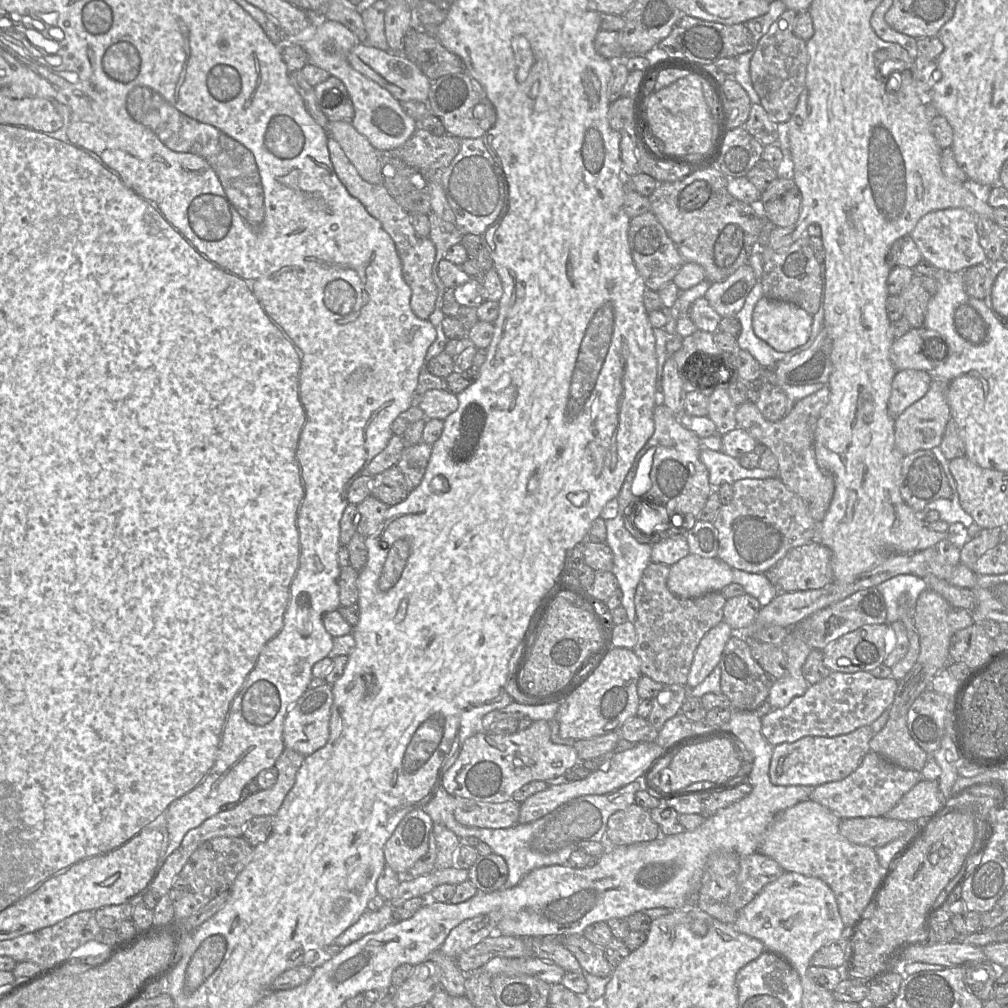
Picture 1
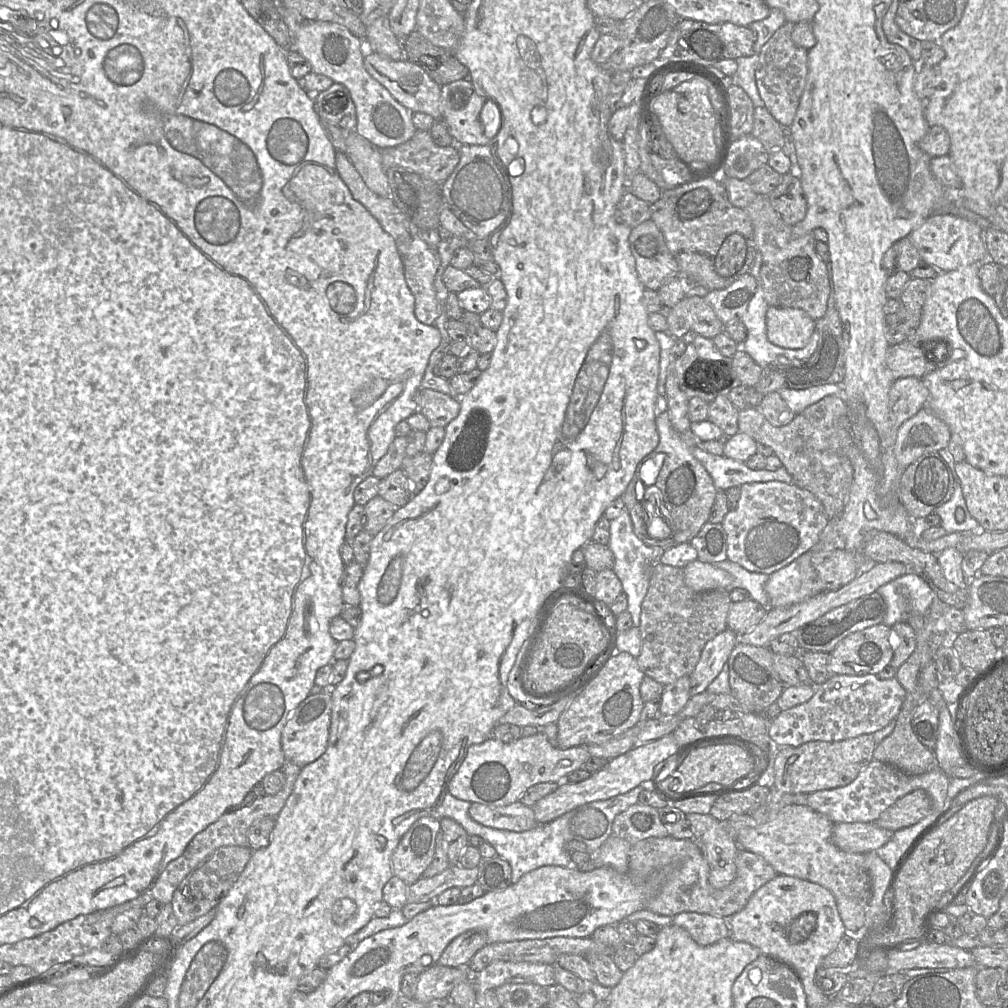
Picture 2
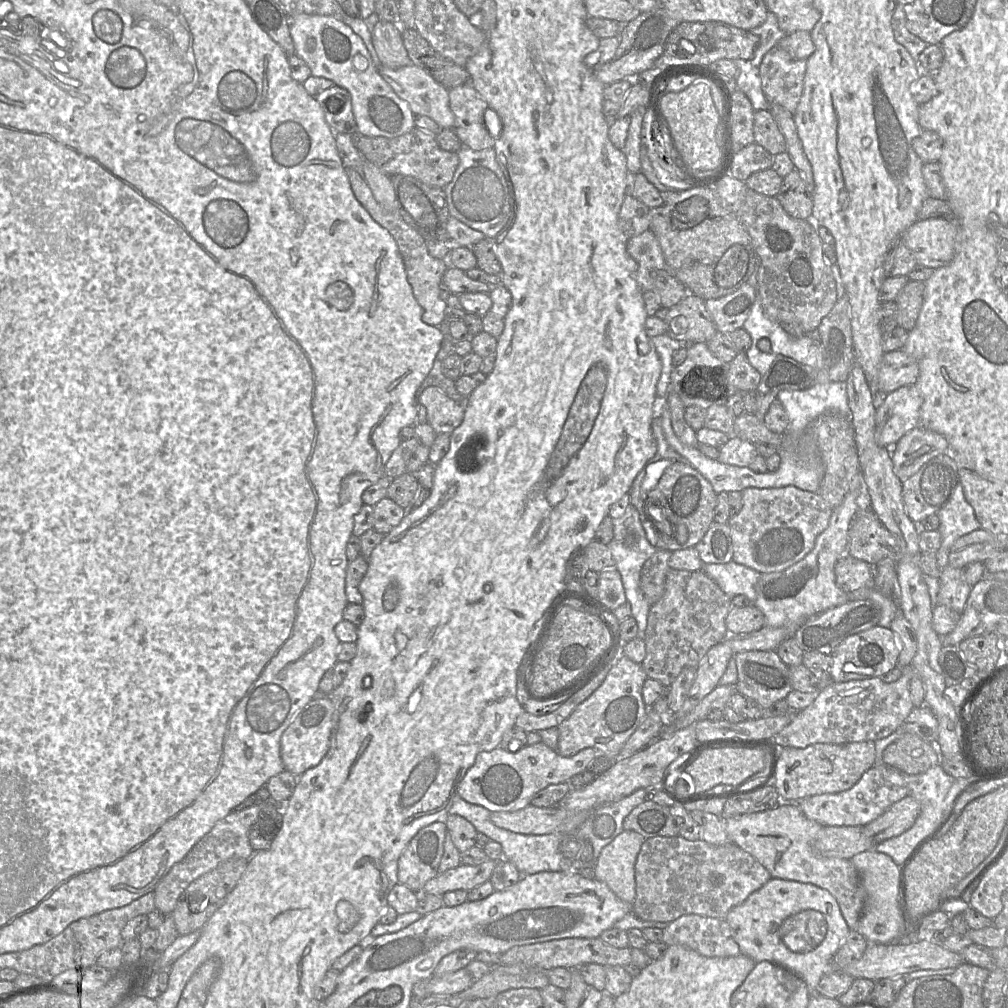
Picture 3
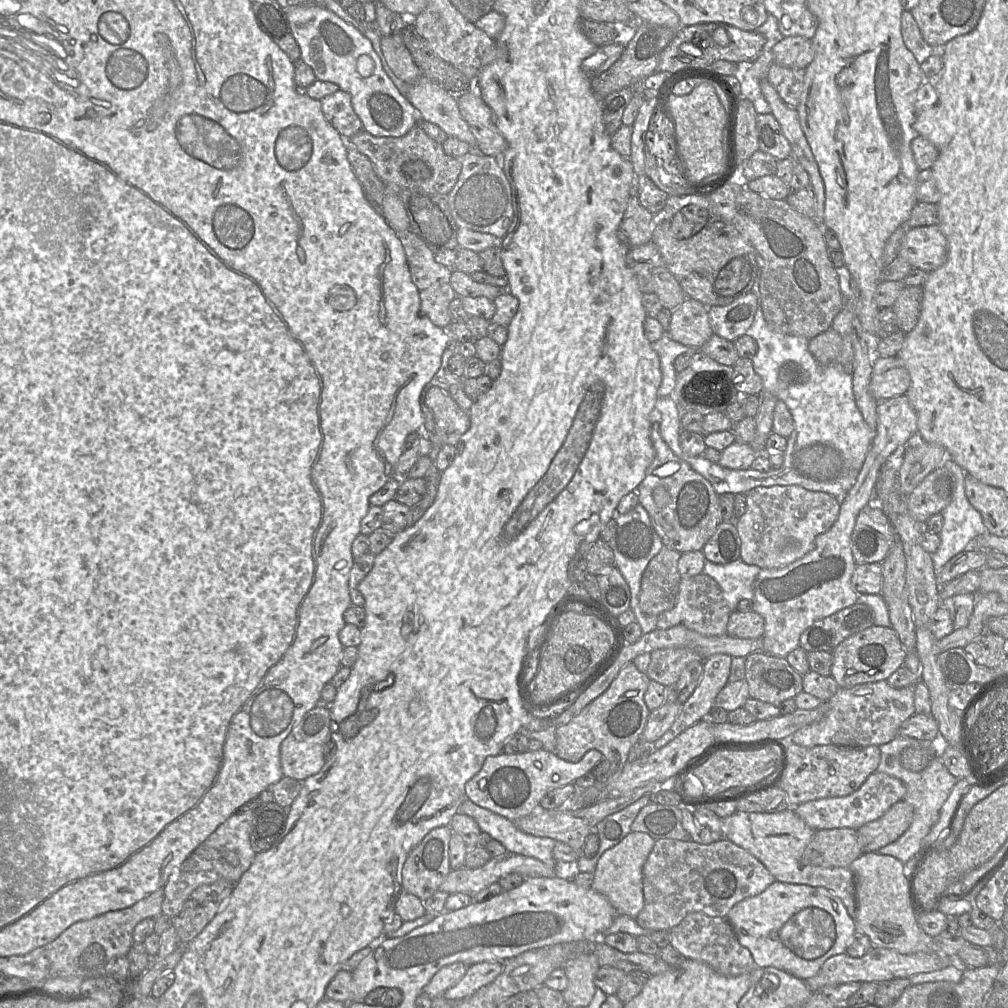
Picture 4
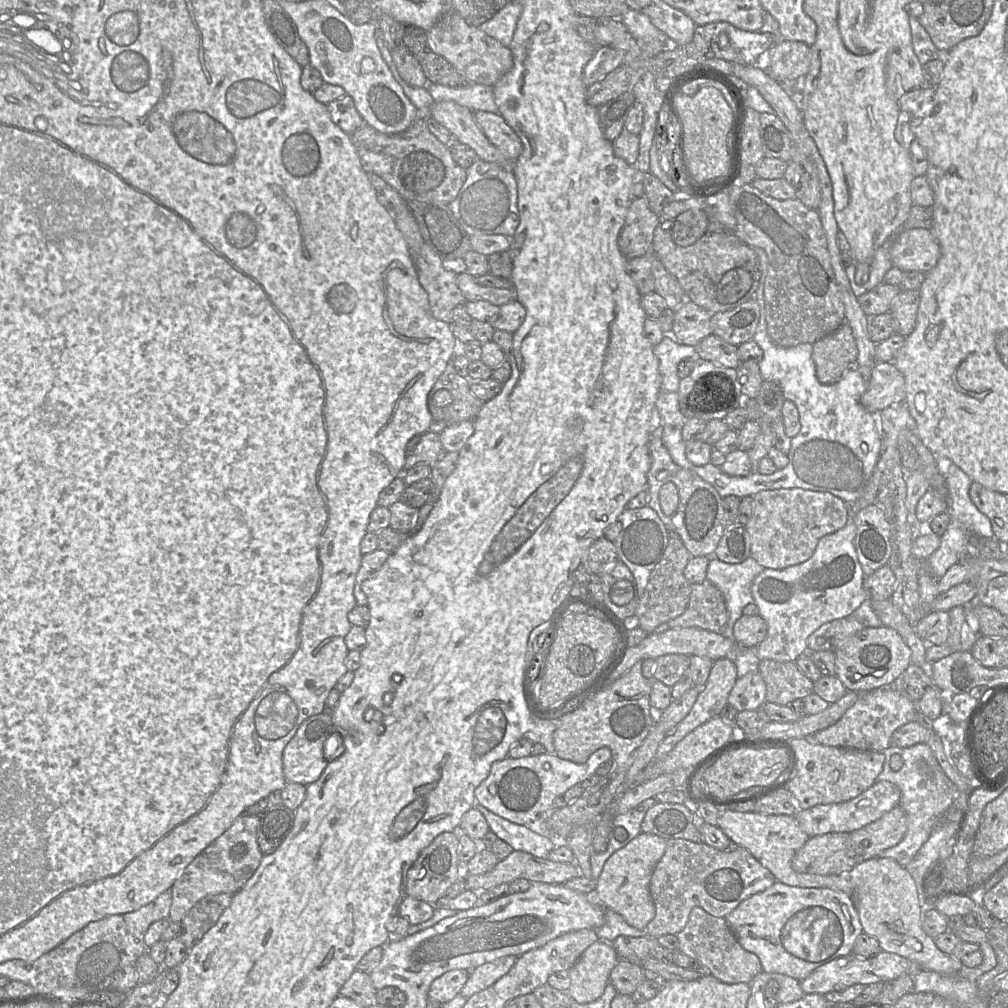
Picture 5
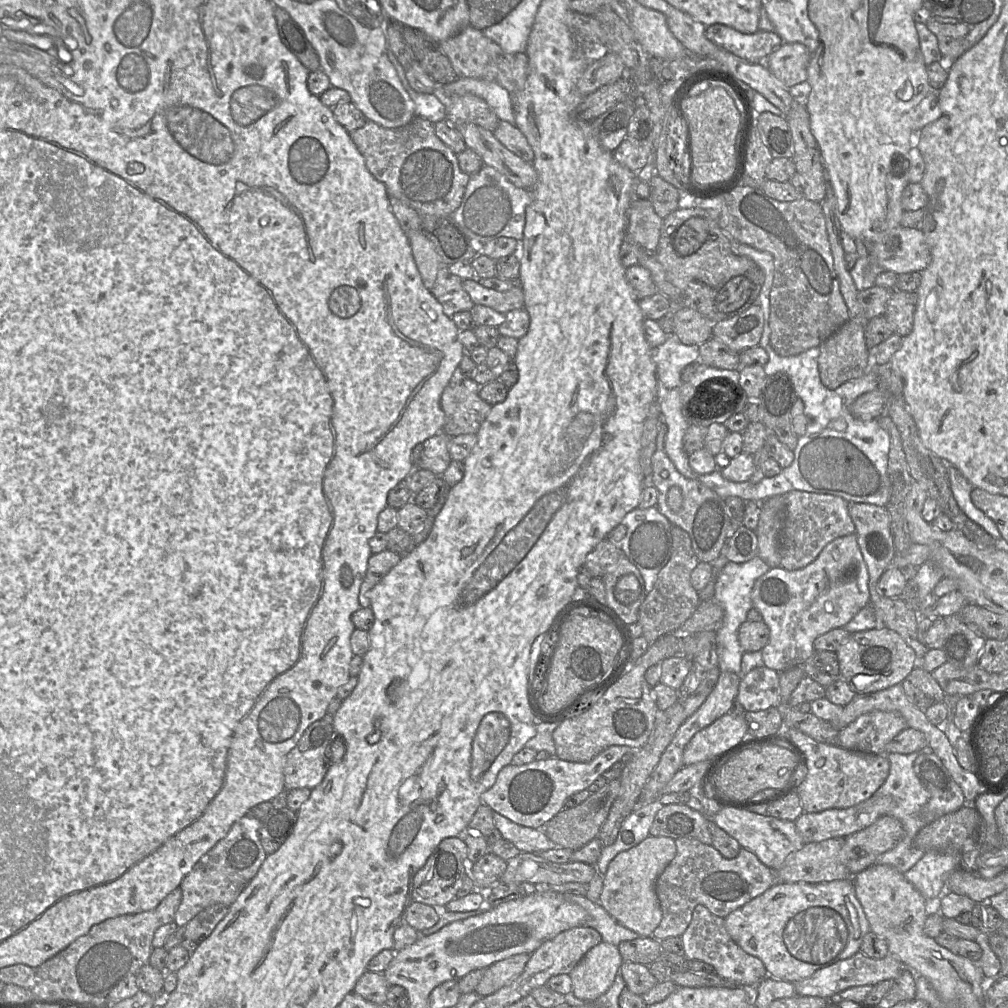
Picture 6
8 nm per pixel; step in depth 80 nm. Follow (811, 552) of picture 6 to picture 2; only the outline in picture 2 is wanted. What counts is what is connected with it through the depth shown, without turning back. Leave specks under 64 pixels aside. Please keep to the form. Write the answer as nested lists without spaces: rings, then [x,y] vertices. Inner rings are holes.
[[[780,481],[746,483],[739,488],[736,509],[728,511],[721,523],[727,535],[727,560],[750,572],[771,575],[817,544],[829,518],[811,492]]]

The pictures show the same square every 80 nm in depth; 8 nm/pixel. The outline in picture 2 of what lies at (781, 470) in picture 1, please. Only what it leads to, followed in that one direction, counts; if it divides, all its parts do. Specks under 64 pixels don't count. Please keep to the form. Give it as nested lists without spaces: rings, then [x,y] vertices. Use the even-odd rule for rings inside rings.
[[[832,395],[826,396],[822,398],[821,400],[819,400],[818,402],[808,406],[802,412],[796,414],[790,423],[780,427],[775,427],[771,425],[763,416],[763,414],[761,413],[758,407],[748,406],[747,408],[740,410],[738,412],[737,421],[738,421],[739,432],[745,433],[749,435],[752,439],[754,439],[756,442],[761,442],[773,449],[774,455],[776,455],[780,459],[782,467],[784,467],[787,470],[787,472],[792,476],[793,483],[797,485],[798,487],[811,492],[822,503],[829,519],[833,517],[839,517],[848,499],[849,491],[854,478],[853,466],[850,460],[846,456],[844,456],[846,454],[846,449],[849,446],[851,446],[854,442],[854,439],[851,433],[851,428],[850,428],[850,411],[846,402],[841,397],[832,396]]]

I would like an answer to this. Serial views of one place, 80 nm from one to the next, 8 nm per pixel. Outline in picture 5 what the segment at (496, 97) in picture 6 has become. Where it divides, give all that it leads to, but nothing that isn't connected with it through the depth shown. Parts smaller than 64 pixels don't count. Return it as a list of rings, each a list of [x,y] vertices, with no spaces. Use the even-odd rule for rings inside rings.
[[[476,83],[465,87],[427,84],[426,88],[434,102],[454,101],[471,111],[498,113],[491,86]]]

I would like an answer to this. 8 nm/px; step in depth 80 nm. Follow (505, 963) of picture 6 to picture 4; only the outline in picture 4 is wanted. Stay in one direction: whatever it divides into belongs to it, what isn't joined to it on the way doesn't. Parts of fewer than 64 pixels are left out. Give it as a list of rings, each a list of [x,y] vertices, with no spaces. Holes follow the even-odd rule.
[[[480,962],[468,967],[464,977],[449,988],[443,997],[450,1001],[461,1001],[480,988],[493,982],[503,971],[503,962]]]

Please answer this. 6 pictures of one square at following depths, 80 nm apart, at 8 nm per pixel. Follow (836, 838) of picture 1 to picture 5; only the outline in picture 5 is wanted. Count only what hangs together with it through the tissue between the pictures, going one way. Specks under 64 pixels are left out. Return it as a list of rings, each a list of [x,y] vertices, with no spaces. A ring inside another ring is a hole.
[[[720,808],[718,827],[730,838],[732,843],[746,848],[761,865],[774,875],[777,881],[796,887],[830,888],[844,892],[853,898],[853,887],[849,873],[817,875],[798,873],[792,868],[795,854],[810,838],[801,830],[795,816],[737,812],[729,809],[721,810]]]

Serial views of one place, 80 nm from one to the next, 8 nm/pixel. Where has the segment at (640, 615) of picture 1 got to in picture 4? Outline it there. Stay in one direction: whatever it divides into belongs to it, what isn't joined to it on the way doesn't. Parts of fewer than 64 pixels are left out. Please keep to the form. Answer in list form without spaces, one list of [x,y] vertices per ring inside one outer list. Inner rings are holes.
[[[701,573],[682,578],[675,606],[657,617],[657,628],[666,630],[675,626],[684,626],[704,636],[725,636],[731,614],[721,587],[710,576]],[[687,648],[657,649],[650,653],[647,676],[664,686],[677,683],[682,671],[692,661],[704,661],[695,651]]]

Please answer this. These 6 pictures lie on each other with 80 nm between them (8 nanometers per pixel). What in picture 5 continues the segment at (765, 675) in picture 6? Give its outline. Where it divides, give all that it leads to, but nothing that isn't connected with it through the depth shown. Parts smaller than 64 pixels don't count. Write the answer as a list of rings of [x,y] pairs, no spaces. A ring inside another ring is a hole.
[[[758,671],[738,678],[728,697],[728,704],[739,712],[758,710],[766,702],[766,684]]]

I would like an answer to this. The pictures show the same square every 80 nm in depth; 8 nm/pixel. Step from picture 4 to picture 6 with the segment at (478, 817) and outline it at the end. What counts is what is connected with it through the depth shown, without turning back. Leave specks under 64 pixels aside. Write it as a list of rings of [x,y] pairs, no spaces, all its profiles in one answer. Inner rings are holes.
[[[494,811],[493,820],[503,839],[514,844],[521,852],[537,854],[559,847],[538,829],[518,825]]]

